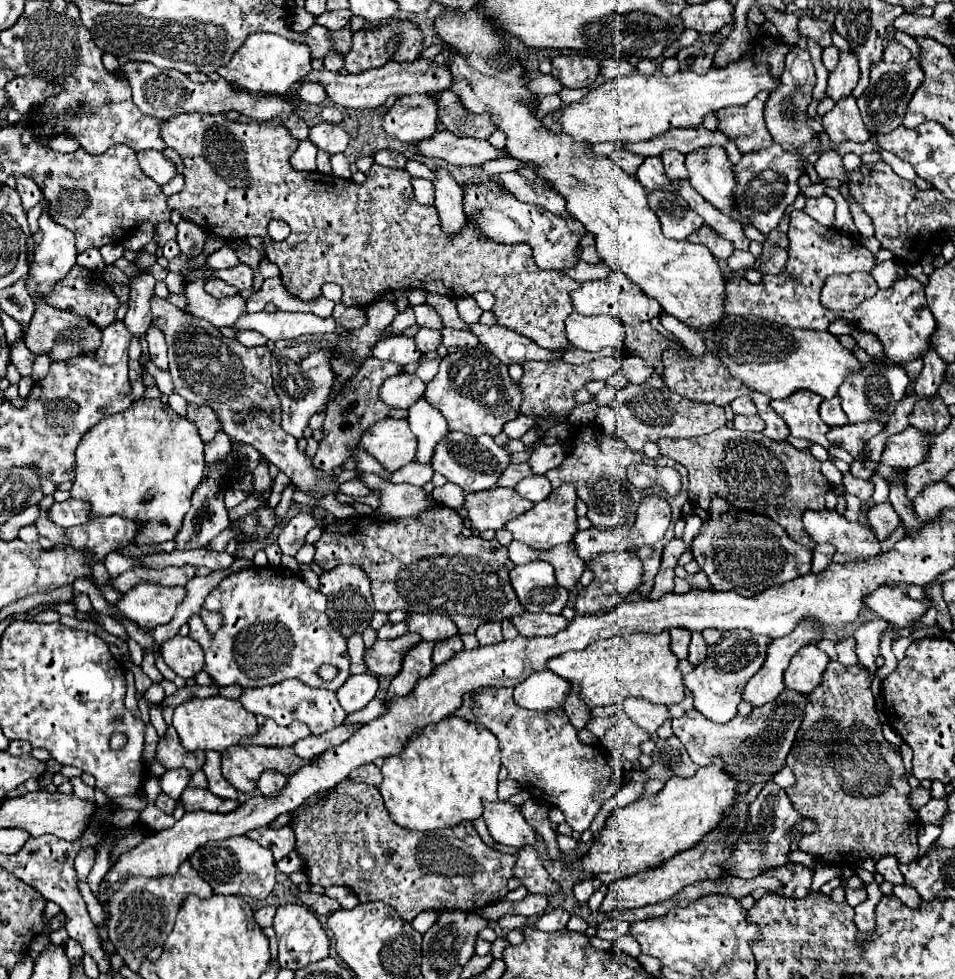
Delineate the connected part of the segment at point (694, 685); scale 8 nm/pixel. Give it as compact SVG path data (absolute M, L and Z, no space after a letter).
M729 632L729 636L721 636L719 644L709 646L709 656L697 668L693 668L691 674L683 678L685 686L695 696L695 708L709 720L729 722L737 712L737 704L741 702L741 688L765 662L767 644L767 636L753 636L749 632Z

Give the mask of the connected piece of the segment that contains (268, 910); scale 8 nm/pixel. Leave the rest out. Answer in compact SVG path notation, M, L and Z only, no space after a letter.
M263 906L263 908L259 908L259 910L255 910L255 920L257 920L257 924L261 926L261 928L265 928L265 926L271 926L273 924L273 916L275 916L275 906Z

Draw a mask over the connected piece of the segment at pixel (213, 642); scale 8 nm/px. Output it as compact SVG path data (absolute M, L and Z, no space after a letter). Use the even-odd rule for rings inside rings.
M249 568L241 570L239 574L233 574L225 578L217 588L209 592L209 596L203 602L203 610L219 610L223 616L223 626L219 632L209 634L201 616L193 614L189 618L189 636L201 644L205 652L205 672L213 678L219 686L271 686L279 684L287 678L297 678L303 684L311 688L325 688L325 690L337 690L343 686L343 682L349 678L349 652L347 652L347 640L343 634L337 634L335 626L331 624L327 616L327 600L319 590L309 588L299 574L287 568ZM323 664L335 666L339 672L335 680L325 682L319 676L319 668Z

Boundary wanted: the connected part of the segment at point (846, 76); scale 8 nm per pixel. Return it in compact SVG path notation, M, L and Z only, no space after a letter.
M841 52L841 60L837 68L829 74L829 86L827 86L827 96L835 102L851 96L853 88L857 86L859 80L859 64L855 54Z

